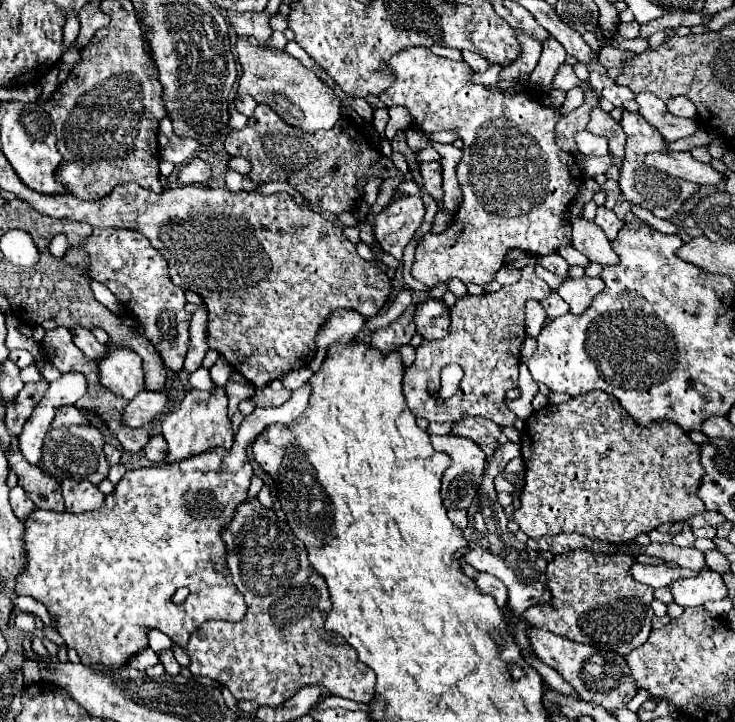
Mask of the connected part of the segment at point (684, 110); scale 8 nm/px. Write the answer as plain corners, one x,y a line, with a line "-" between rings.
674,96
666,102
666,110
672,114
672,116
680,116
680,118
694,118
696,116
696,110
694,110
694,104
684,98
684,96

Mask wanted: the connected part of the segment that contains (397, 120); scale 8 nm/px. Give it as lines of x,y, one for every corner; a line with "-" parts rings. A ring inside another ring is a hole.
392,108
392,118
386,124
386,134
394,136
398,130
406,130
408,124
408,112
404,108

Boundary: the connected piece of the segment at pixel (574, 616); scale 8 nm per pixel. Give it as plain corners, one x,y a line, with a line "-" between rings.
574,550
554,556
546,568
546,586
550,586
552,602
548,606
530,608
526,612
528,622
572,642
614,650
626,658
636,646
648,640
654,618
650,606
654,600
654,590
632,578
632,564
634,558
626,554
604,556
586,550

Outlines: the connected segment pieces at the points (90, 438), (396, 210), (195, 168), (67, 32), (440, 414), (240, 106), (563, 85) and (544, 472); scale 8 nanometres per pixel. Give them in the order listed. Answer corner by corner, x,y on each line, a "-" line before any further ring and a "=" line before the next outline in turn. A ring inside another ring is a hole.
62,406
56,412
56,418
44,438
42,466
58,482
62,482
64,478
72,478
78,482
90,480
92,484
100,484
110,472
110,464
104,458
102,446
104,446
102,434
88,424
88,420
84,418
84,412
76,410
74,406
=
420,196
394,198
386,210
374,216
374,234
382,250
402,262
402,250
412,240
424,218
=
190,158
182,170
178,172
178,184
188,186
188,184
206,184
210,178
210,166
200,160
200,158
=
70,12
68,20
66,20
66,24
64,24
64,42
62,42
64,50
68,50
68,48
74,44
76,36
78,36
78,30
80,30
80,22
78,22
78,16
76,16
74,12
=
526,266
522,270
520,282
512,286
502,286
502,290
494,294
482,294
482,296
470,296
466,294
464,298
458,298
454,308
452,308
452,324
450,324
450,334
448,338
440,342
422,342
416,350
416,360
414,364
406,370
404,374
404,394
406,402
412,410
414,416
422,416
428,422
458,422
466,416
482,416
488,418
500,426
512,426
516,420
516,414
506,408
504,404
504,394
510,388
518,386
518,364
520,364
520,348
526,338
524,330
524,304
526,300
542,300
550,294
550,288
544,280
540,280
534,274
534,266
-
446,364
458,364
464,370
462,384
458,392
444,402
444,406
436,406
436,398
430,396
428,392
438,392
440,390
440,370
=
238,96
236,98
236,110
238,112
242,112
246,116
252,116
254,108
256,108
256,100
254,98
248,98
248,96
=
566,63
562,64
558,70
554,80
552,81
552,88
568,91
569,89
581,86
582,90
586,91
587,81
578,80
571,66
=
594,390
578,394
564,404
548,402
544,408
536,410
524,424
520,450
526,468
526,484
520,494
522,506
514,512
514,520
530,538
576,532
592,540
620,546
632,542
638,534
656,530
664,522
680,522
706,510
696,494
704,478
700,446
694,444
680,426
648,426
648,430
640,430
640,426
628,420
628,414
624,414
616,398
606,392

